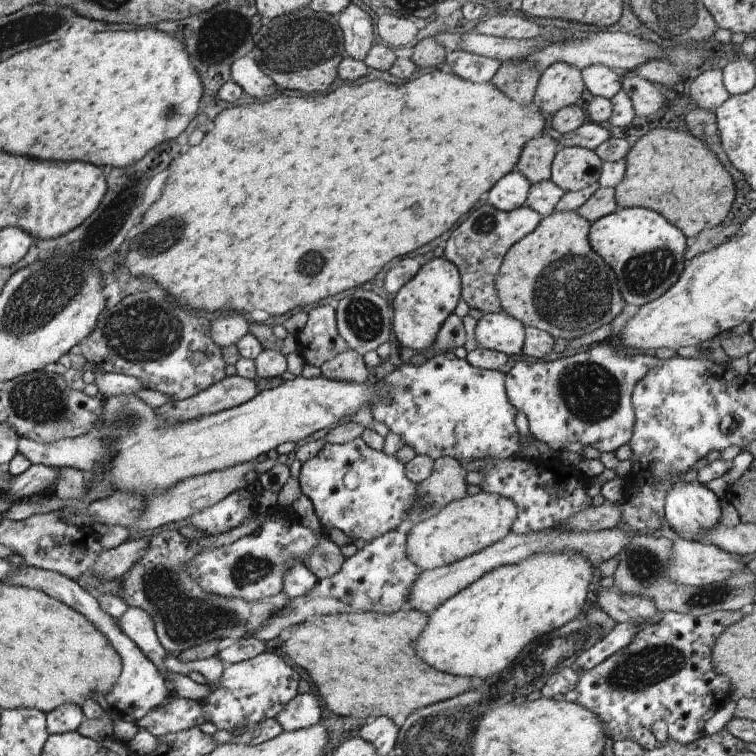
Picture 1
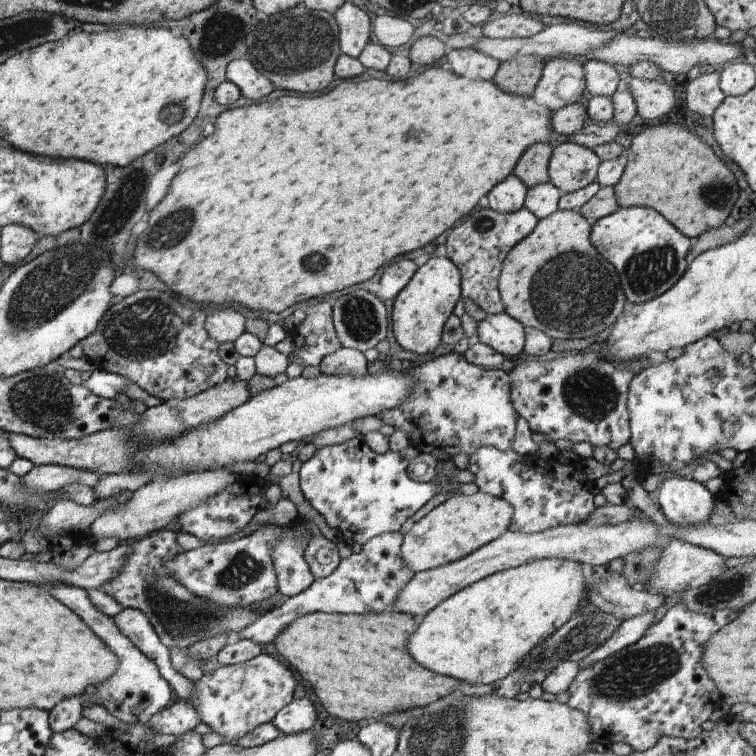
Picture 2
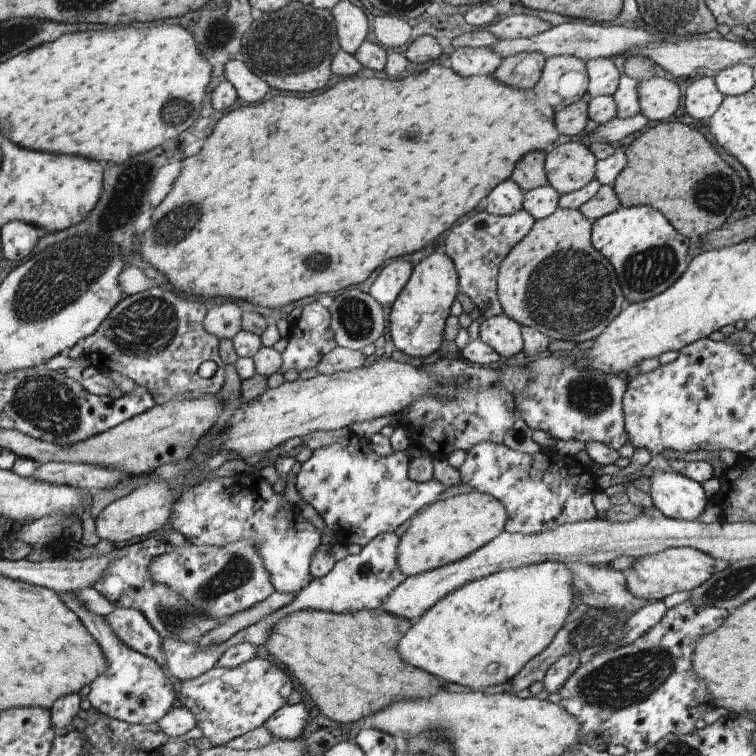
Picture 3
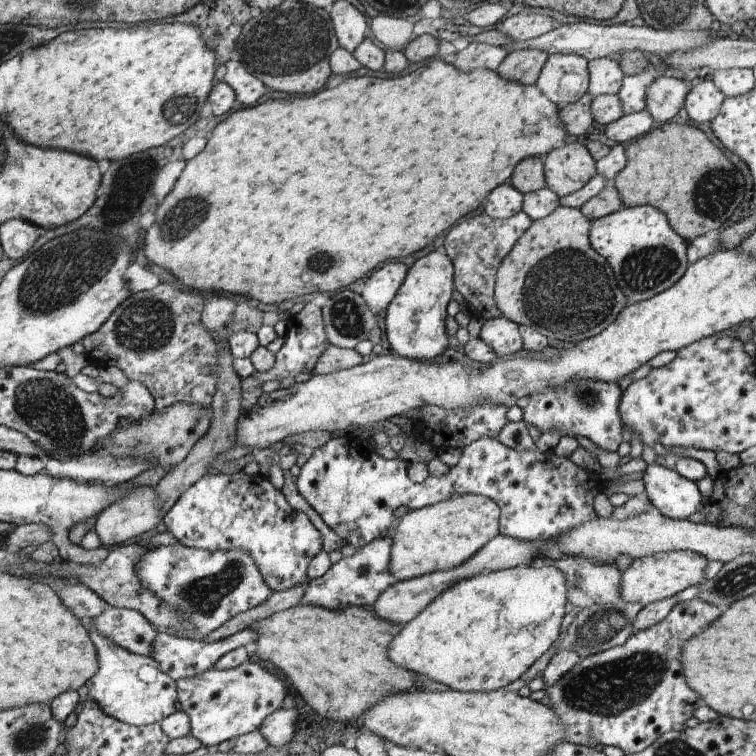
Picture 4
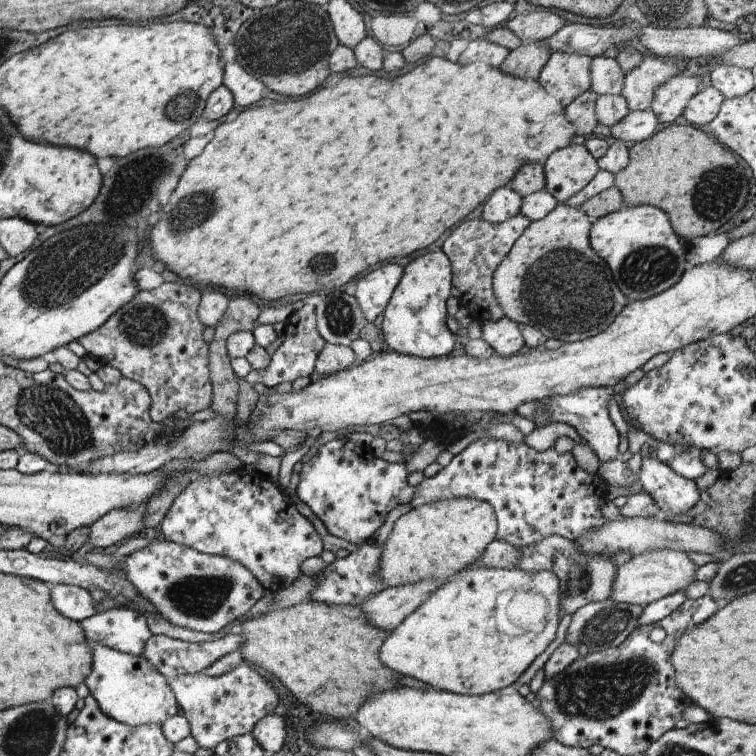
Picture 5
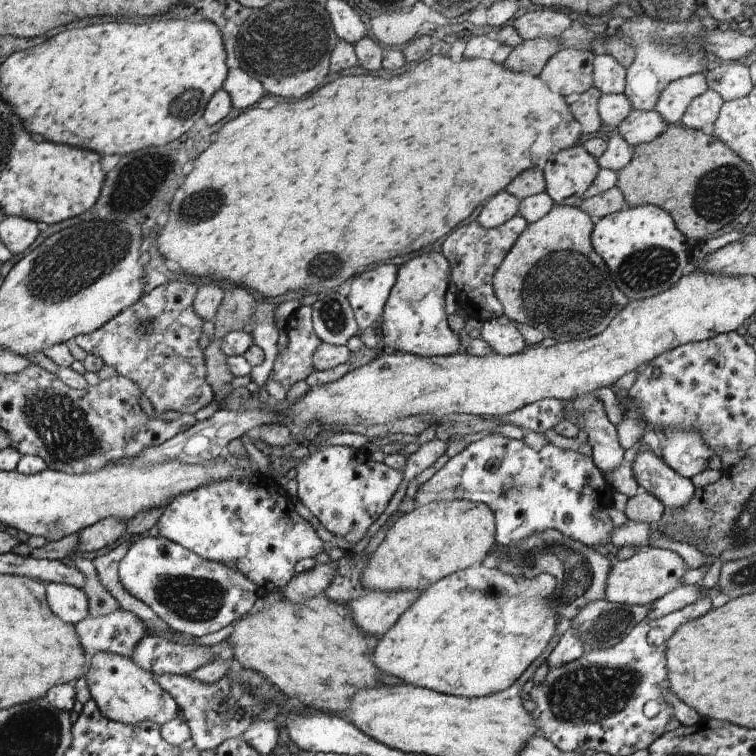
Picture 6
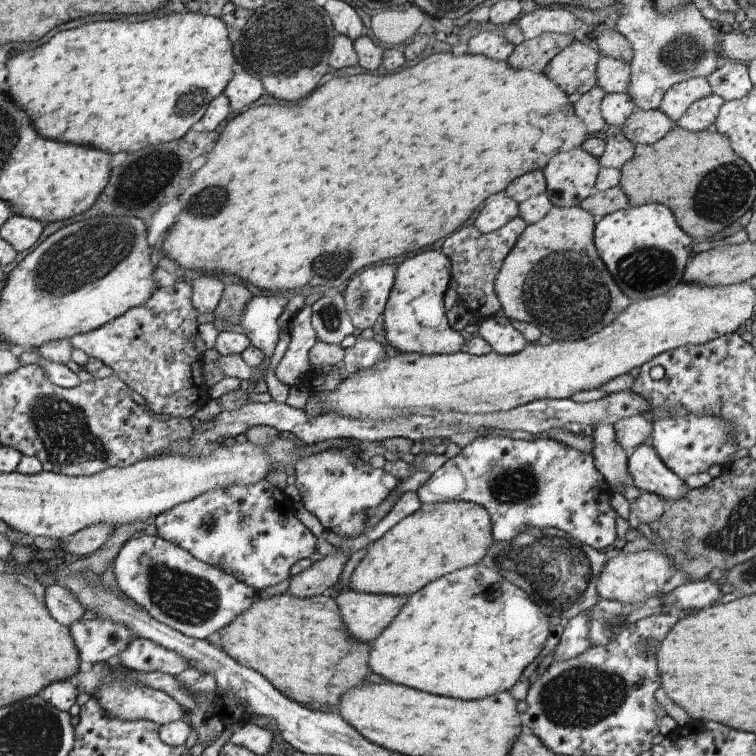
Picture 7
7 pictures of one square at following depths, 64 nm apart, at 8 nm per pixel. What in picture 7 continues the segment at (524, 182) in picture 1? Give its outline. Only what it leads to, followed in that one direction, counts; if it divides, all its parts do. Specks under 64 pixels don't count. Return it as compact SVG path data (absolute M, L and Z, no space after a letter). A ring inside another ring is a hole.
M499 192L497 196L489 196L485 200L485 208L479 210L473 226L480 233L490 233L500 229L511 219L519 215L519 205L505 192Z

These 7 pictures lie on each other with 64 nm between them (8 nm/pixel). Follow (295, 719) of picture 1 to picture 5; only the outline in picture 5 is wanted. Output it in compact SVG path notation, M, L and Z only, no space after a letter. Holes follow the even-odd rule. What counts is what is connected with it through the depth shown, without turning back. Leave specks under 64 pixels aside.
M267 715L253 726L252 737L260 744L266 755L277 752L285 742L285 728L290 725L290 718L283 715Z

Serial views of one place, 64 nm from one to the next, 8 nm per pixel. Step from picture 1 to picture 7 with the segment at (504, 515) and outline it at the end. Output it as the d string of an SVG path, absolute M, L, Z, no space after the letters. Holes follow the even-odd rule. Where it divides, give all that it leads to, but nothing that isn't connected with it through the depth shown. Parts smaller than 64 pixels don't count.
M463 501L422 504L373 542L355 566L349 588L378 595L412 595L440 576L476 565L494 541L492 519L486 508Z

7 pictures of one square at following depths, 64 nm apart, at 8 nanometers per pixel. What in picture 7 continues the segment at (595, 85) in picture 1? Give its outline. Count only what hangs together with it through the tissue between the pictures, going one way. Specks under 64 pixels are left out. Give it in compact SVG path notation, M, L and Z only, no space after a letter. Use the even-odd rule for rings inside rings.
M600 55L596 62L596 84L604 93L625 93L630 68L627 63Z

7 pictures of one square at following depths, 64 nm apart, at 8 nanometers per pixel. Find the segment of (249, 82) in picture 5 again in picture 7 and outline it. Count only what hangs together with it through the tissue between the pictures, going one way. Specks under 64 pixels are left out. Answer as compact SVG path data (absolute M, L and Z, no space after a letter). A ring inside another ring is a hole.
M241 69L233 72L222 93L227 97L231 112L243 112L251 102L265 94L261 82Z

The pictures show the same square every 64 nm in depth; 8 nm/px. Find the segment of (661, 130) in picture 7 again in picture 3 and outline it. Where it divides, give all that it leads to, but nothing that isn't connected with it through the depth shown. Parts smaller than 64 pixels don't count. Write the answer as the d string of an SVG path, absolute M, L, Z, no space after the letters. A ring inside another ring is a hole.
M639 113L628 119L613 118L606 123L595 126L592 131L583 133L579 142L585 146L588 146L589 143L617 142L627 134L639 132L645 126L645 122L647 119Z

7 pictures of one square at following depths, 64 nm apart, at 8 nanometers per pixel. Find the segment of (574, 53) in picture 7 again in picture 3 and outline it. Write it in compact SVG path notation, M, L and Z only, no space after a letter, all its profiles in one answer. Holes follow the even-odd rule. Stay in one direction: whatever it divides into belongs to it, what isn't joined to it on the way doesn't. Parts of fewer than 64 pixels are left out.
M571 55L549 57L532 91L555 111L586 97L584 61Z

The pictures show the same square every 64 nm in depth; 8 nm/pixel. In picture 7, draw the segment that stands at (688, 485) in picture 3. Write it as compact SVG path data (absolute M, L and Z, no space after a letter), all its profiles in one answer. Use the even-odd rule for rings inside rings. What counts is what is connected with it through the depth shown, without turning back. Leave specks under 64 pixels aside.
M648 444L640 445L626 458L626 470L633 486L640 491L656 494L667 505L684 497L689 490Z

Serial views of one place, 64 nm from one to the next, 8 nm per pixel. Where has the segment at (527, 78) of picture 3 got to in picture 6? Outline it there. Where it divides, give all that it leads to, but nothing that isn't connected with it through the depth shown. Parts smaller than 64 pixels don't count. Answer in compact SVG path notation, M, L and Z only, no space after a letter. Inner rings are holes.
M555 37L529 39L513 47L510 55L501 65L511 72L538 76L543 65L559 48Z

